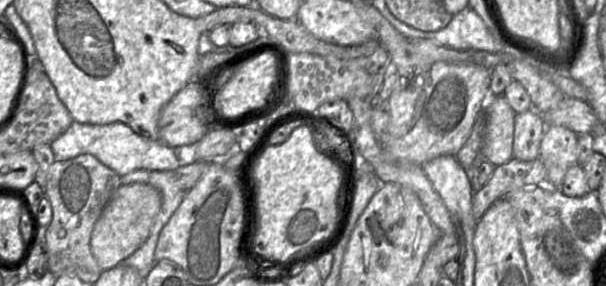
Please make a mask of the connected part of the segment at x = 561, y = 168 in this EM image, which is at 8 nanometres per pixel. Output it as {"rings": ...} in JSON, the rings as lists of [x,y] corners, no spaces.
{"rings":[[[547,125],[540,144],[539,158],[547,170],[547,181],[560,187],[570,166],[578,161],[578,134],[555,125]]]}

